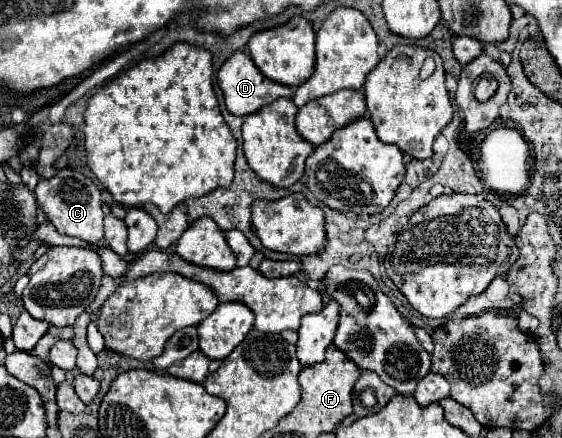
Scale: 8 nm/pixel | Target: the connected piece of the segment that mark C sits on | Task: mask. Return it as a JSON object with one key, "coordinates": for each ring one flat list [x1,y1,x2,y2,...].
{"coordinates":[[63,168,57,176,49,180,39,180,37,184,37,204,47,214,47,220,57,228,59,234,77,236,85,242,97,244,103,238,103,210,101,210,101,192,97,184,85,178,77,170]]}

